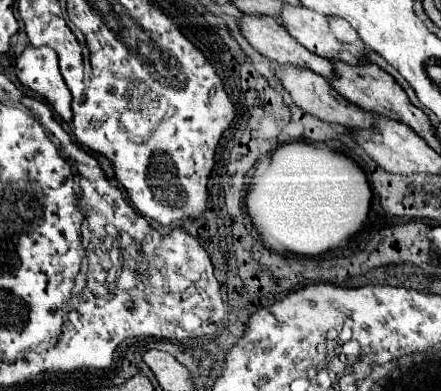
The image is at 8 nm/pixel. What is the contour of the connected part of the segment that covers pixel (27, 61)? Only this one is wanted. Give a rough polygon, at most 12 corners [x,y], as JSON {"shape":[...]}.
{"shape":[[28,45],[16,61],[24,87],[72,121],[72,93],[50,47]]}

